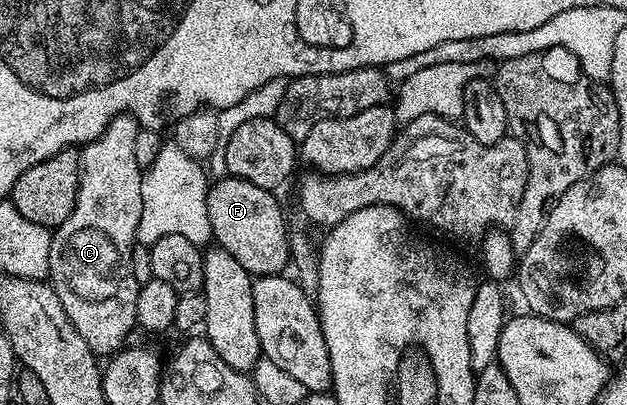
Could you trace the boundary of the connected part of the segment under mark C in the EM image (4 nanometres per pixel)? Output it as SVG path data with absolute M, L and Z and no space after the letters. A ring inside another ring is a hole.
M121 114L111 120L100 137L81 147L76 204L68 220L53 231L51 240L49 284L56 296L60 296L60 304L64 304L68 320L72 320L76 332L84 336L84 344L88 344L95 356L117 354L127 345L126 337L136 330L136 296L140 284L136 276L132 276L132 252L141 218L141 182L144 173L144 167L136 164L134 154L139 129L137 120L131 114Z

